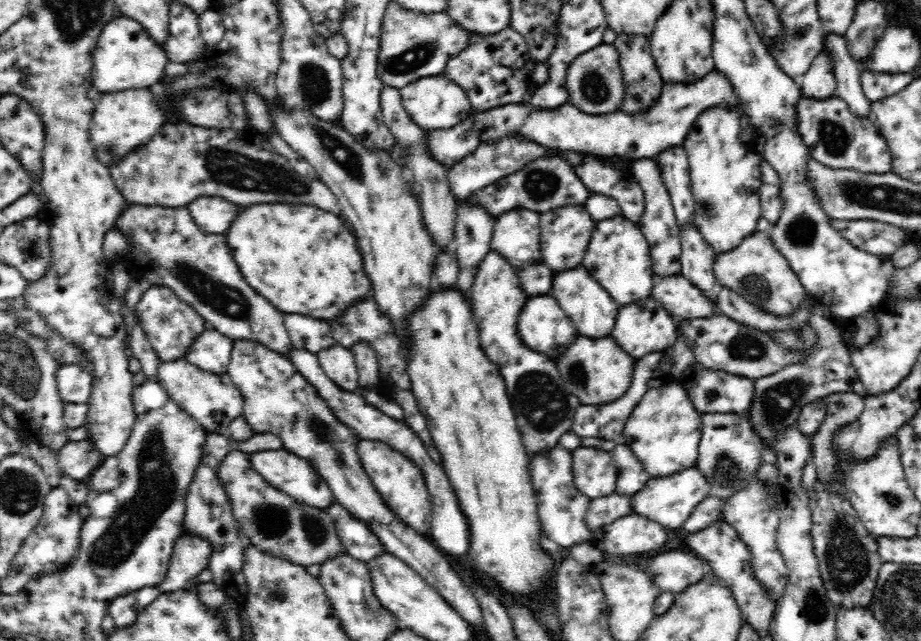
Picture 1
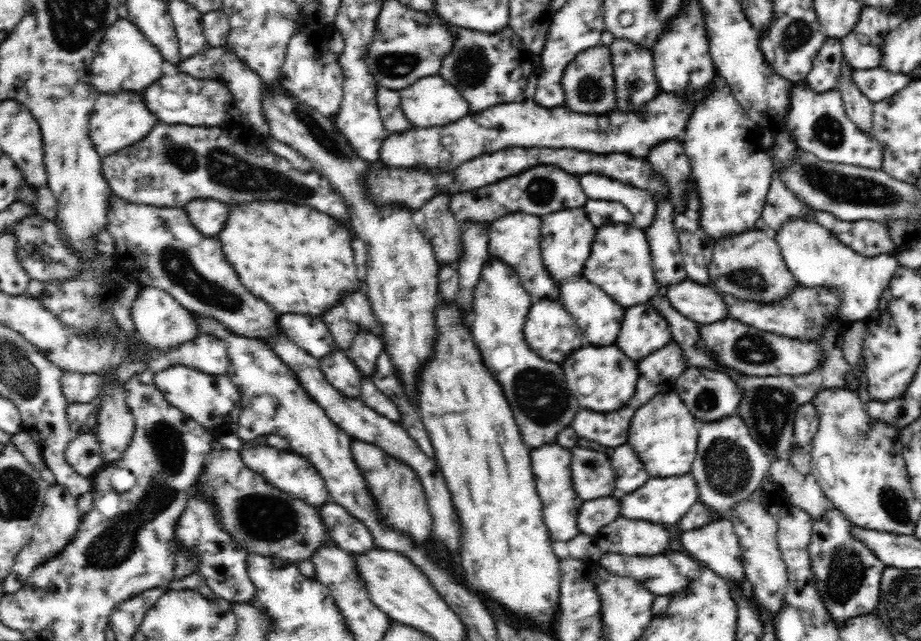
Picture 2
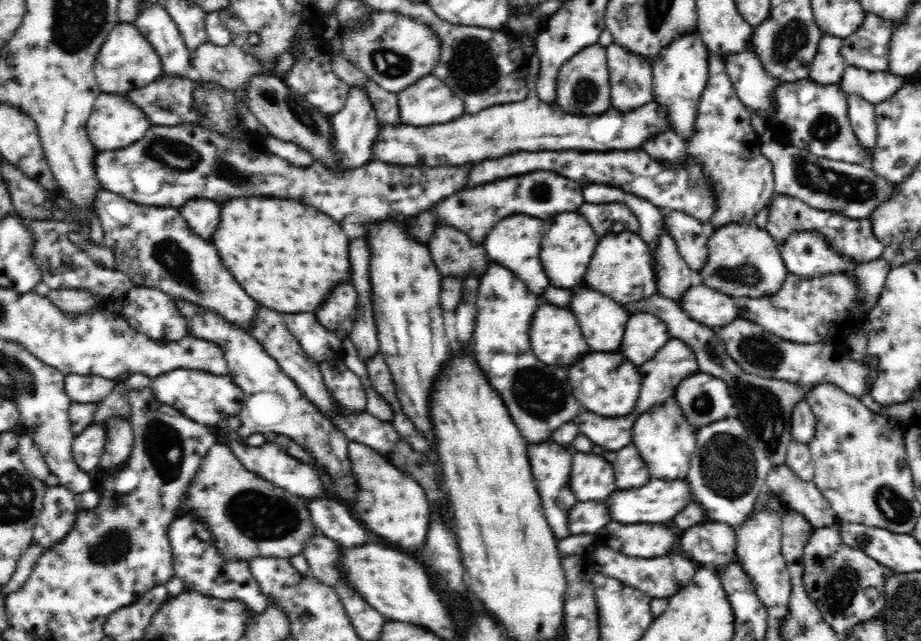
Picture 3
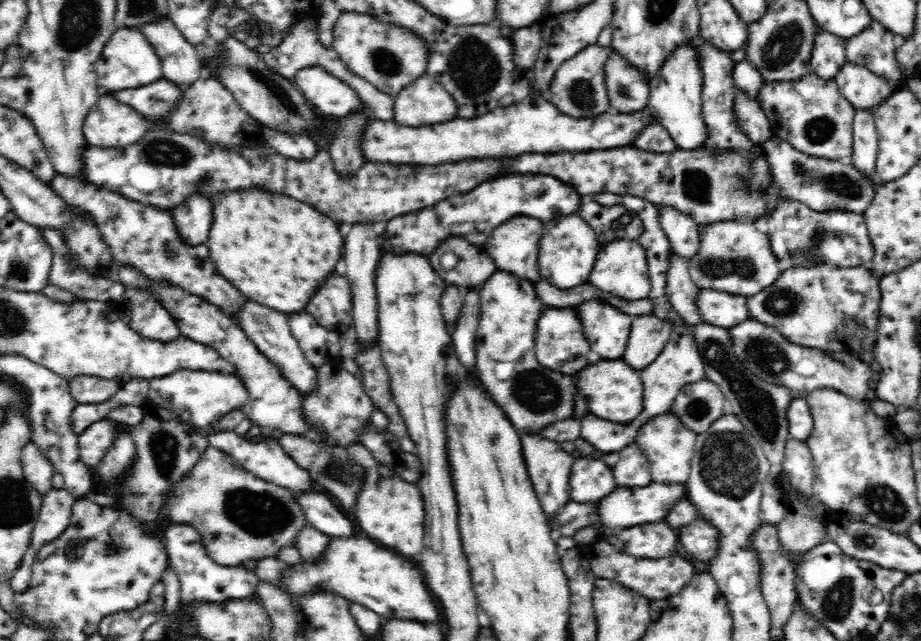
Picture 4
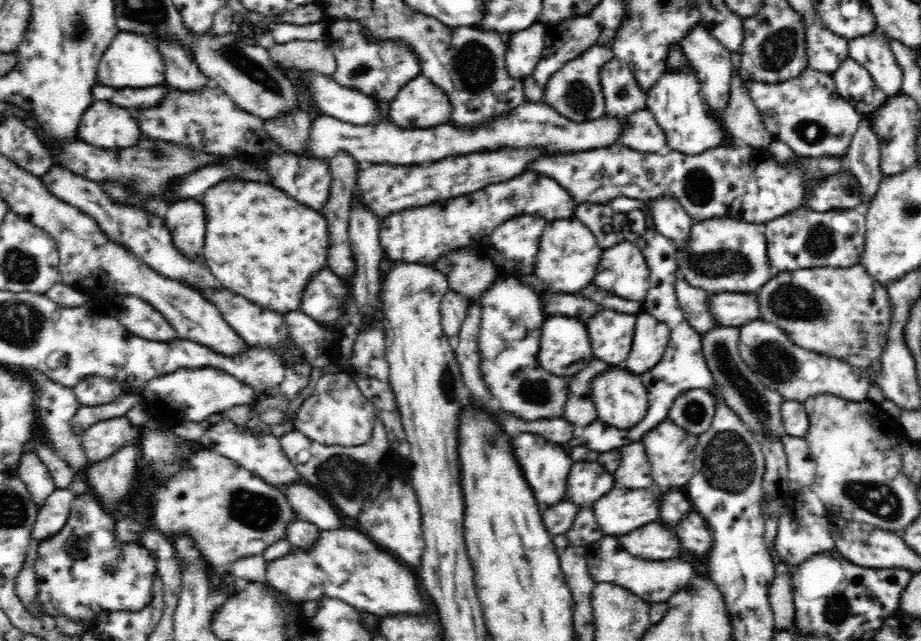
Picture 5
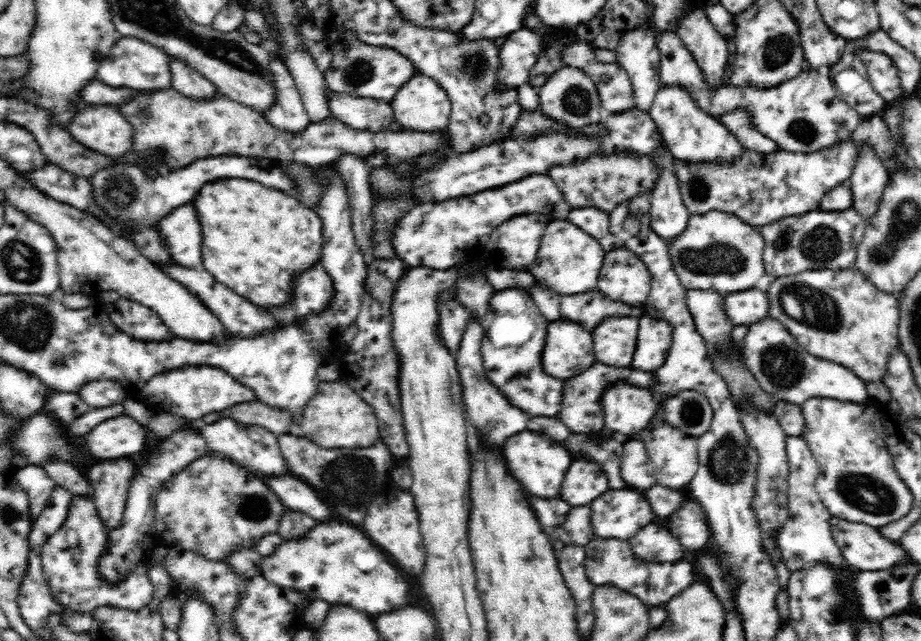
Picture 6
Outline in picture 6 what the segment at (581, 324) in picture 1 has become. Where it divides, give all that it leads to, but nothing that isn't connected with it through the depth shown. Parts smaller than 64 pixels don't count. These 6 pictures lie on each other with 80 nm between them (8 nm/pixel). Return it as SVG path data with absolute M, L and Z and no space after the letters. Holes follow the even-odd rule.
M612 318L592 332L597 362L616 368L632 368L638 344L639 320Z

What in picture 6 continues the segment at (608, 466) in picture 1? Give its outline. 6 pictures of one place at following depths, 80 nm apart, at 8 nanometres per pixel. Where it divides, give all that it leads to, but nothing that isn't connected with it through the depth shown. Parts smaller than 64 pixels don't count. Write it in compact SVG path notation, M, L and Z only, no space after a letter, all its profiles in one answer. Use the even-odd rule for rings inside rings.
M574 460L562 480L559 498L571 507L589 505L609 489L608 479L598 464Z

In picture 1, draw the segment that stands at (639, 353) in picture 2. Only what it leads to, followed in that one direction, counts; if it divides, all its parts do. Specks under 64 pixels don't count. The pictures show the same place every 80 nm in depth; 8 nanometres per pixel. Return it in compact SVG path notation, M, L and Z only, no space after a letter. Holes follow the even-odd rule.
M650 296L619 308L612 338L624 352L638 360L651 353L664 352L677 342L676 319L659 299Z

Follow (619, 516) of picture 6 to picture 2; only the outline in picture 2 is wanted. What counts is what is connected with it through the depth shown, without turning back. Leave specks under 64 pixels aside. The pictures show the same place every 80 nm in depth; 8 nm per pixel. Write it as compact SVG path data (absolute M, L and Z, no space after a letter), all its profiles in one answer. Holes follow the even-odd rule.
M690 473L668 478L650 478L638 490L617 494L620 516L628 520L646 520L656 524L676 524L692 504L699 502L698 489Z

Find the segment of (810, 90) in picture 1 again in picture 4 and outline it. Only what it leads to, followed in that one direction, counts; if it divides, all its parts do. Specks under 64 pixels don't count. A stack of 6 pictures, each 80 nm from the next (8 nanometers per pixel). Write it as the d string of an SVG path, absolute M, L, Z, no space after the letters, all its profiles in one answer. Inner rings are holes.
M814 22L814 40L809 65L816 76L824 80L834 79L840 68L847 63L846 41L847 38L832 34Z

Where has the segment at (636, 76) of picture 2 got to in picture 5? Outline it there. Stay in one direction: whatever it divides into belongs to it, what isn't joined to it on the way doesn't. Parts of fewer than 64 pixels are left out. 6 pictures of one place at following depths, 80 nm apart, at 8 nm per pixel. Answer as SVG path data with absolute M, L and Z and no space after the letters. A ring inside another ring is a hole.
M616 57L600 68L598 78L609 115L622 119L626 114L647 108L647 96L636 85L632 71Z

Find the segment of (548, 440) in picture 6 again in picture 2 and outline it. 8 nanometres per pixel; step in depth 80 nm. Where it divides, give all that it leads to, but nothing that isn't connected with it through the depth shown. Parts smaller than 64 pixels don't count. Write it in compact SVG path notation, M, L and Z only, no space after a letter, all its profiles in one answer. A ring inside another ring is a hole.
M546 443L531 448L531 468L535 478L535 487L543 506L543 519L553 541L567 542L581 532L576 527L577 511L583 500L578 498L572 484L571 453L558 443Z

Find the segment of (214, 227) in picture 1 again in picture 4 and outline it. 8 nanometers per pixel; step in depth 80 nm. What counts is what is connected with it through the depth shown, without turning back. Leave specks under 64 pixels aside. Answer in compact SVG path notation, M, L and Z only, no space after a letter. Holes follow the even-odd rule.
M192 194L182 204L170 209L170 213L184 243L197 247L206 242L212 224L212 204L208 198Z

